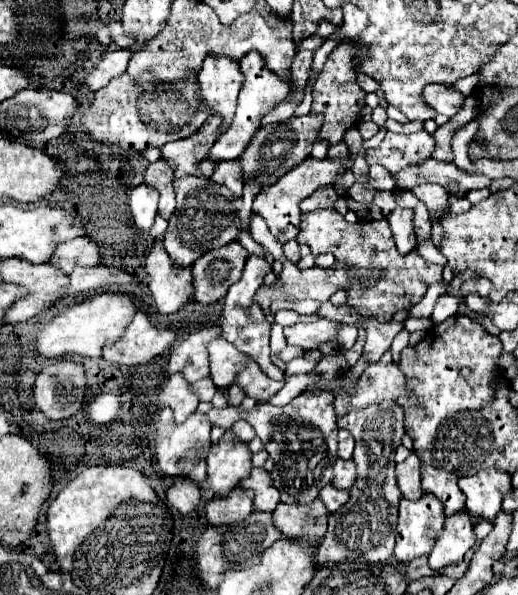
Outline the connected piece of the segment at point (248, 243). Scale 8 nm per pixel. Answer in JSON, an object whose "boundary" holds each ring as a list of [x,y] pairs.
{"boundary":[[[241,230],[237,240],[239,240],[239,242],[241,242],[245,248],[247,248],[247,252],[249,252],[249,254],[257,254],[257,256],[263,256],[263,248],[261,248],[261,246],[259,246],[259,244],[257,244],[257,242],[255,242],[255,240],[253,240],[253,238],[247,234],[247,232],[243,232],[243,230]]]}

